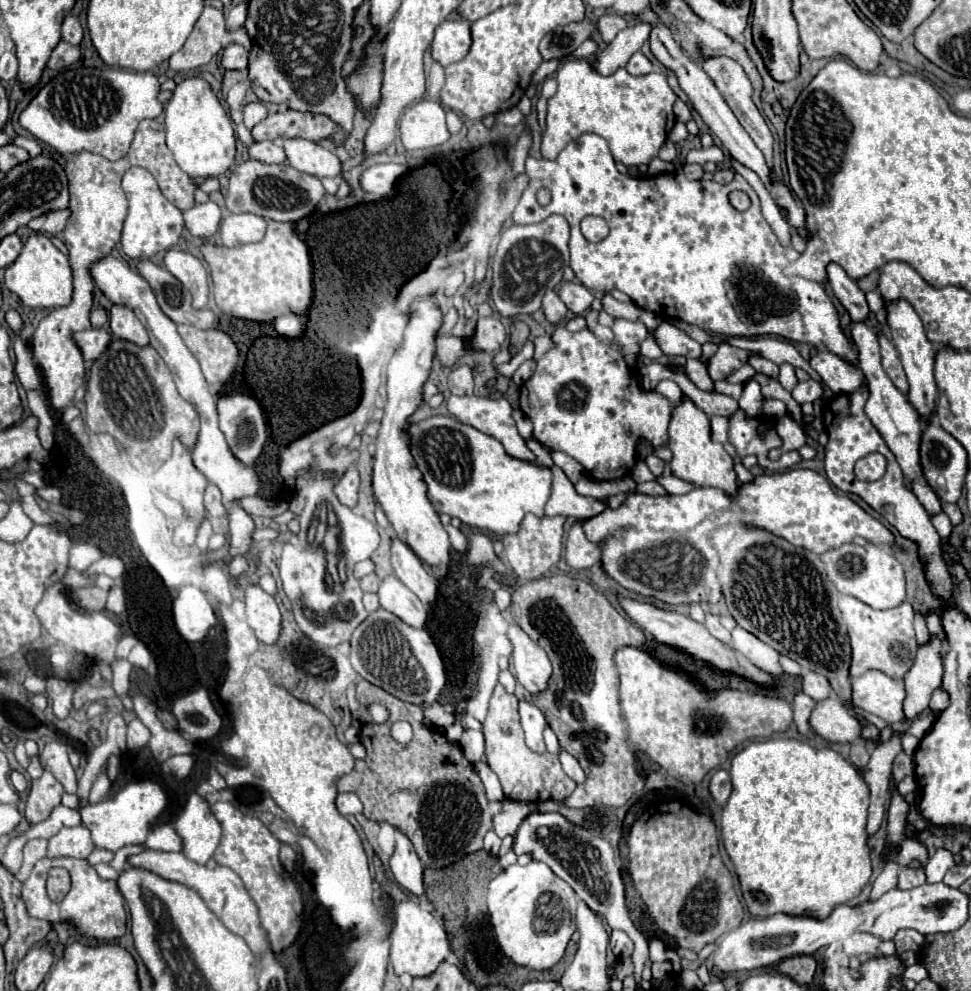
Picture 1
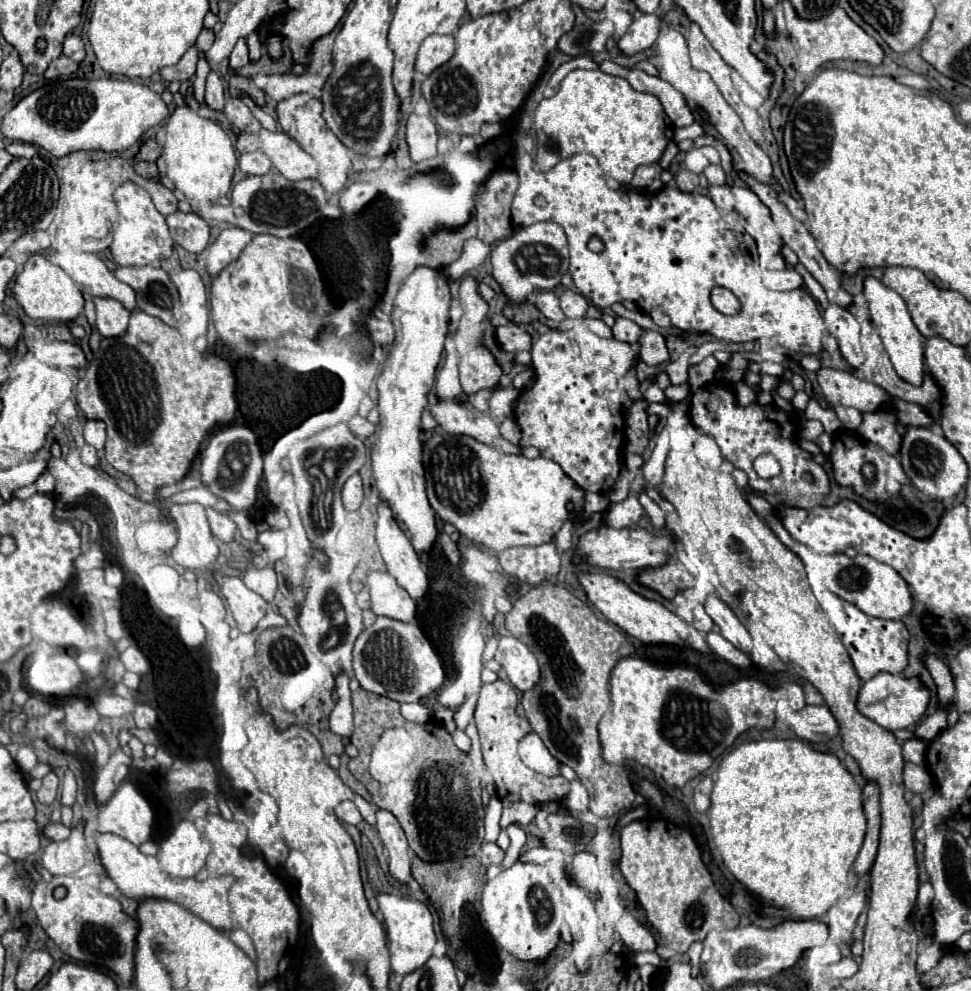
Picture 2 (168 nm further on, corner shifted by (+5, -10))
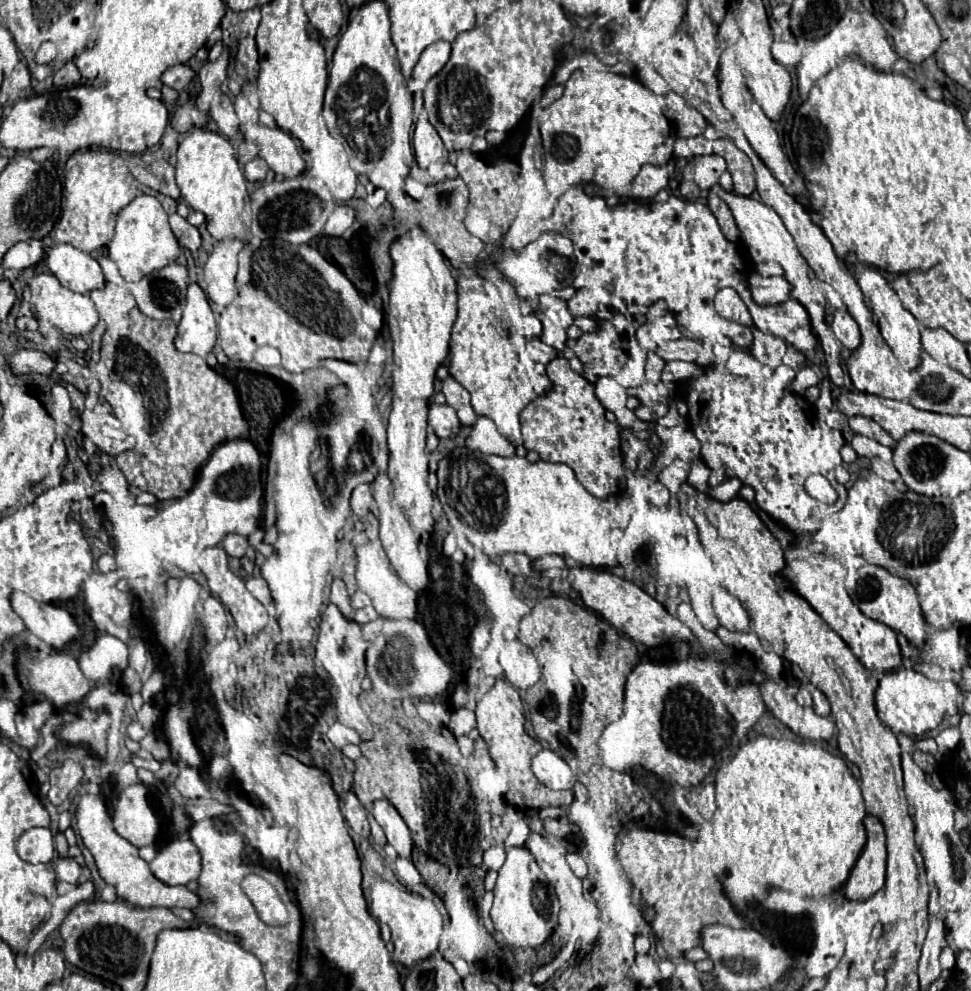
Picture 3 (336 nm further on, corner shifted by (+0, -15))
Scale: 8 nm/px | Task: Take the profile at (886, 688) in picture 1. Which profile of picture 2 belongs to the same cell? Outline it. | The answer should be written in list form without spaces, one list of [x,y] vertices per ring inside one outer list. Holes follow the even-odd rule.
[[[883,671],[861,685],[857,709],[865,717],[869,717],[877,725],[881,725],[883,729],[897,731],[897,729],[907,729],[907,727],[917,725],[921,721],[921,717],[925,715],[929,701],[931,701],[931,691],[917,677],[907,679],[907,677],[899,677],[899,675],[891,675],[891,673]]]

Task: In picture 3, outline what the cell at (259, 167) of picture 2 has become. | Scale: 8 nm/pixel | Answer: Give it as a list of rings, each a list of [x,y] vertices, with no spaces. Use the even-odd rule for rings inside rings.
[[[254,158],[248,164],[244,164],[244,176],[248,182],[262,182],[266,178],[266,172],[268,172],[268,166],[260,158]]]

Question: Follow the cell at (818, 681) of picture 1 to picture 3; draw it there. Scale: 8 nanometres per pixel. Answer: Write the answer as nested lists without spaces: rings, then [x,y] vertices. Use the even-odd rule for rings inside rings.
[[[808,686],[808,690],[810,690],[810,694],[812,694],[812,698],[814,698],[814,710],[818,712],[818,714],[822,714],[822,716],[828,716],[830,714],[830,704],[828,704],[828,700],[826,700],[826,696],[816,688],[816,686]]]

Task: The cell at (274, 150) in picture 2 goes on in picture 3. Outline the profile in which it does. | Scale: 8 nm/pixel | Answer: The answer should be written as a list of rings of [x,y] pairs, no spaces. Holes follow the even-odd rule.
[[[260,124],[242,126],[244,140],[258,146],[258,156],[280,178],[296,178],[304,172],[304,158],[292,136],[280,128],[266,128]]]

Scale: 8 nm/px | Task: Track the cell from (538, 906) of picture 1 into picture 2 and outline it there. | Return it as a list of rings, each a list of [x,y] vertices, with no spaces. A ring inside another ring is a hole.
[[[517,861],[501,871],[485,883],[481,905],[489,933],[509,955],[523,961],[543,961],[555,949],[563,923],[563,897],[543,865]]]

